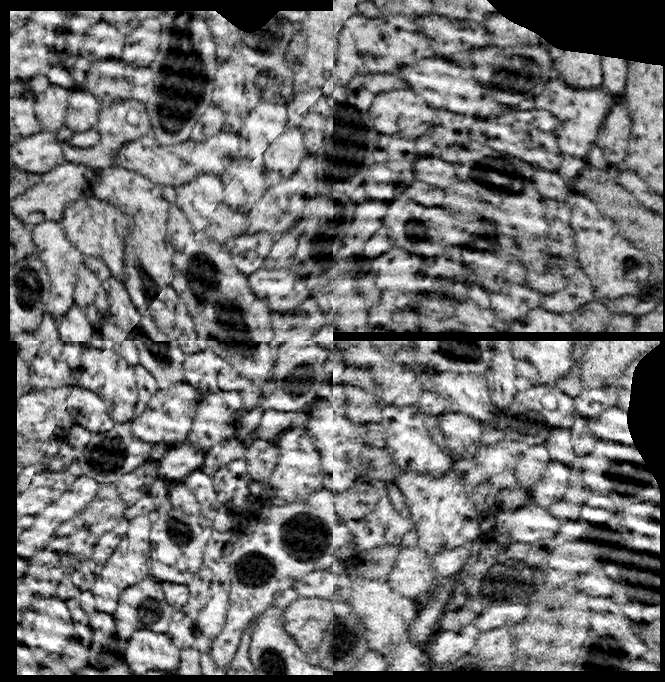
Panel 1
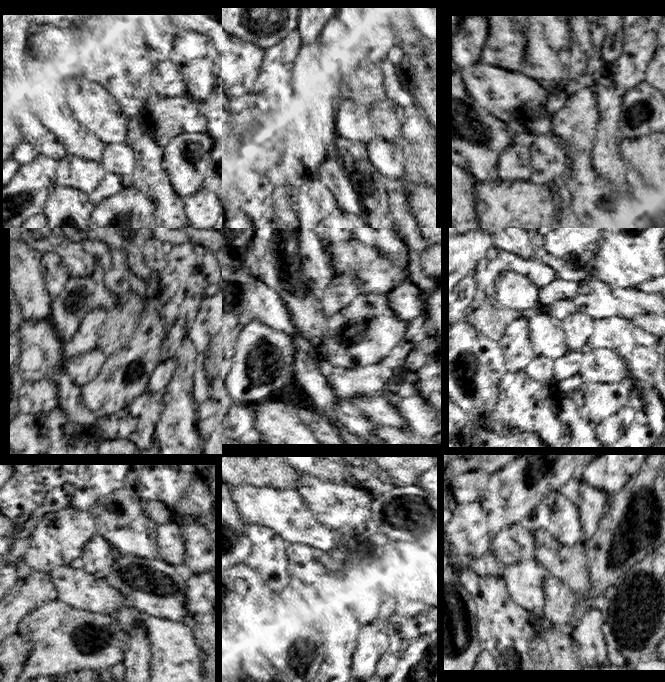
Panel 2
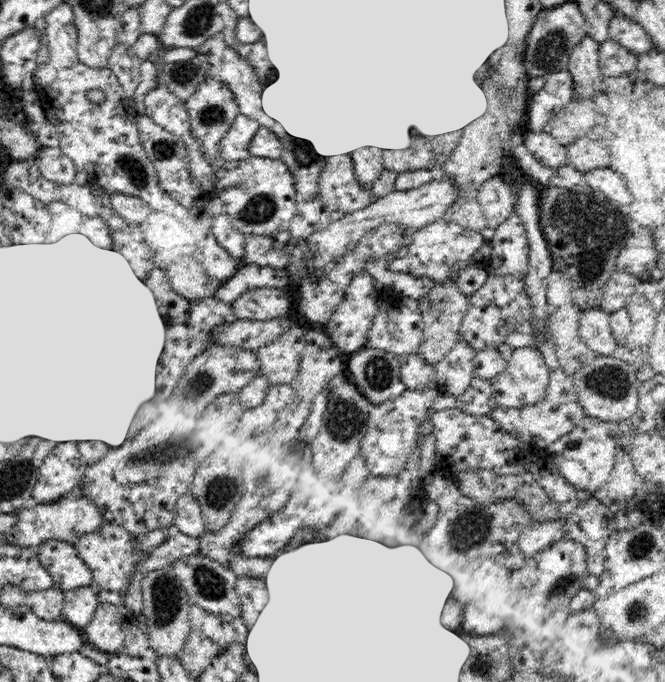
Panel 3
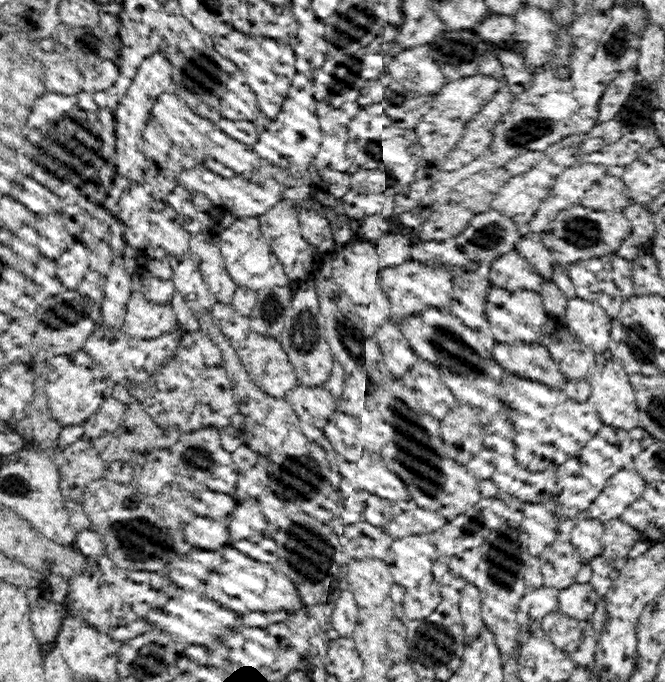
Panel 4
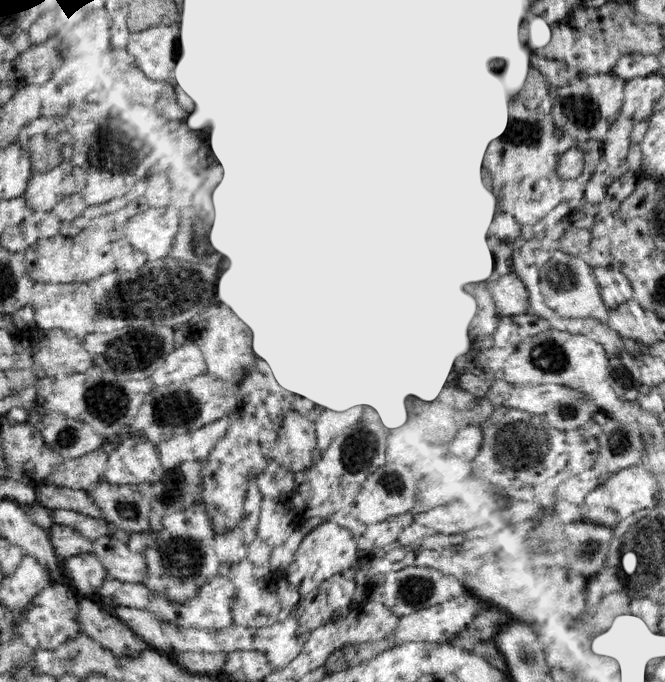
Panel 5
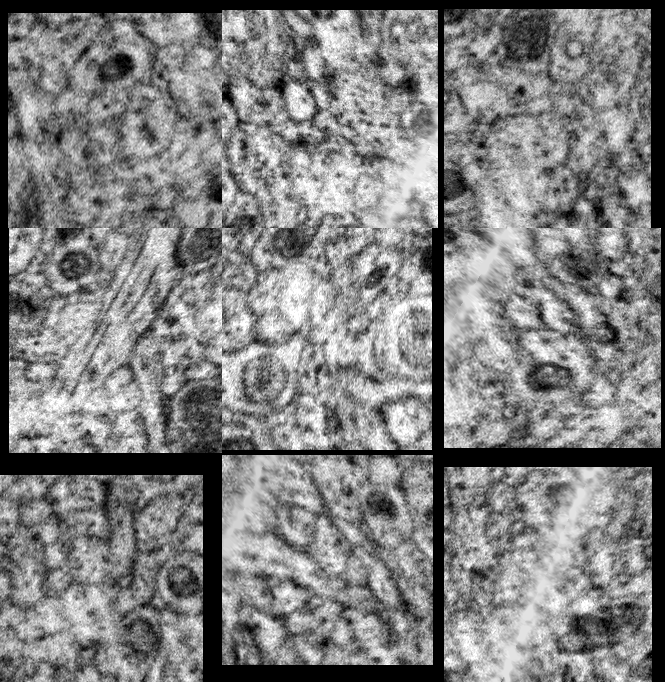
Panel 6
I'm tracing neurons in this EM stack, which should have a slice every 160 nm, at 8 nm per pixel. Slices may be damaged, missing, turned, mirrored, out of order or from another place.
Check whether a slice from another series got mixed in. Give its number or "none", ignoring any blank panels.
none

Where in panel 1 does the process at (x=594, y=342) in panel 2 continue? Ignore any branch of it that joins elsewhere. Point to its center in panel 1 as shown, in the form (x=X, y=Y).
(x=117, y=124)

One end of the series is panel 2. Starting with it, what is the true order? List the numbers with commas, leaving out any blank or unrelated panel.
2, 1, 4, 3, 6, 5

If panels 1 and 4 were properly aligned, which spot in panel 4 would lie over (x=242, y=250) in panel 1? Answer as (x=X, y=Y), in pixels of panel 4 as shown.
(x=393, y=507)

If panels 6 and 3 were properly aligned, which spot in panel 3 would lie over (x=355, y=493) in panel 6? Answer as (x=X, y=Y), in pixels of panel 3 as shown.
(x=134, y=571)

